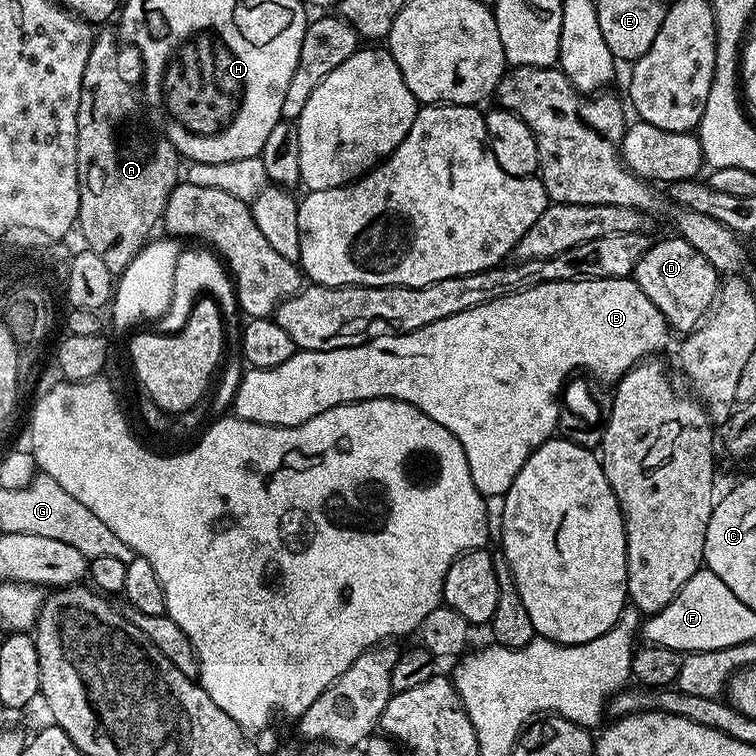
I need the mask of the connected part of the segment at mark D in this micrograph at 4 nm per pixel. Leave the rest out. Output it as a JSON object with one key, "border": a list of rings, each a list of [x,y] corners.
{"border":[[[678,235],[672,240],[660,240],[642,256],[635,267],[632,278],[636,281],[646,298],[658,306],[660,313],[667,320],[669,329],[687,334],[693,328],[699,328],[704,317],[708,315],[718,296],[718,274],[714,266],[698,252],[690,242]]]}

